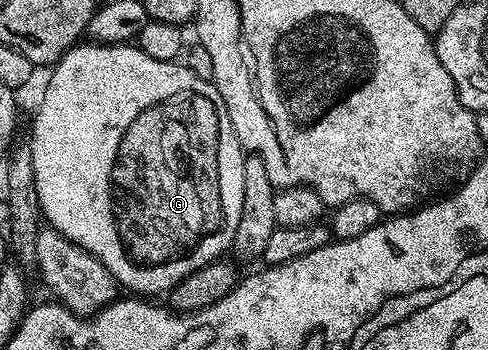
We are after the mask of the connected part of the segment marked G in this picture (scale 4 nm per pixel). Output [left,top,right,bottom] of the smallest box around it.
[32,40,247,296]

